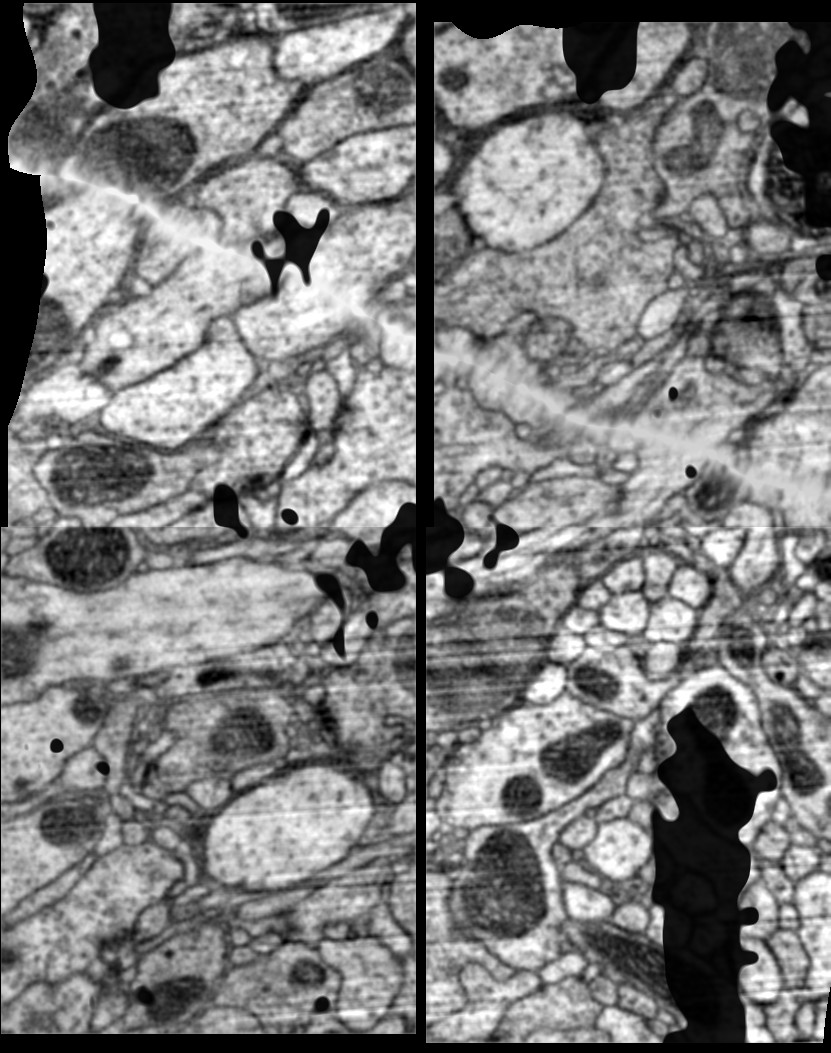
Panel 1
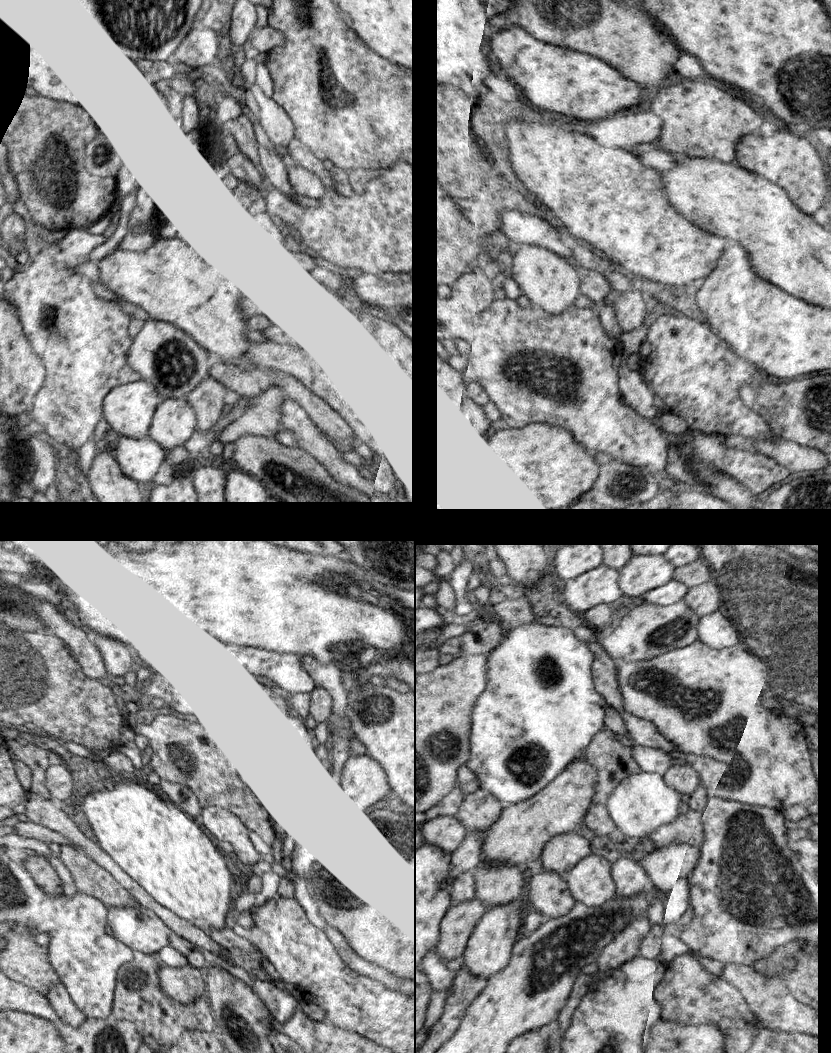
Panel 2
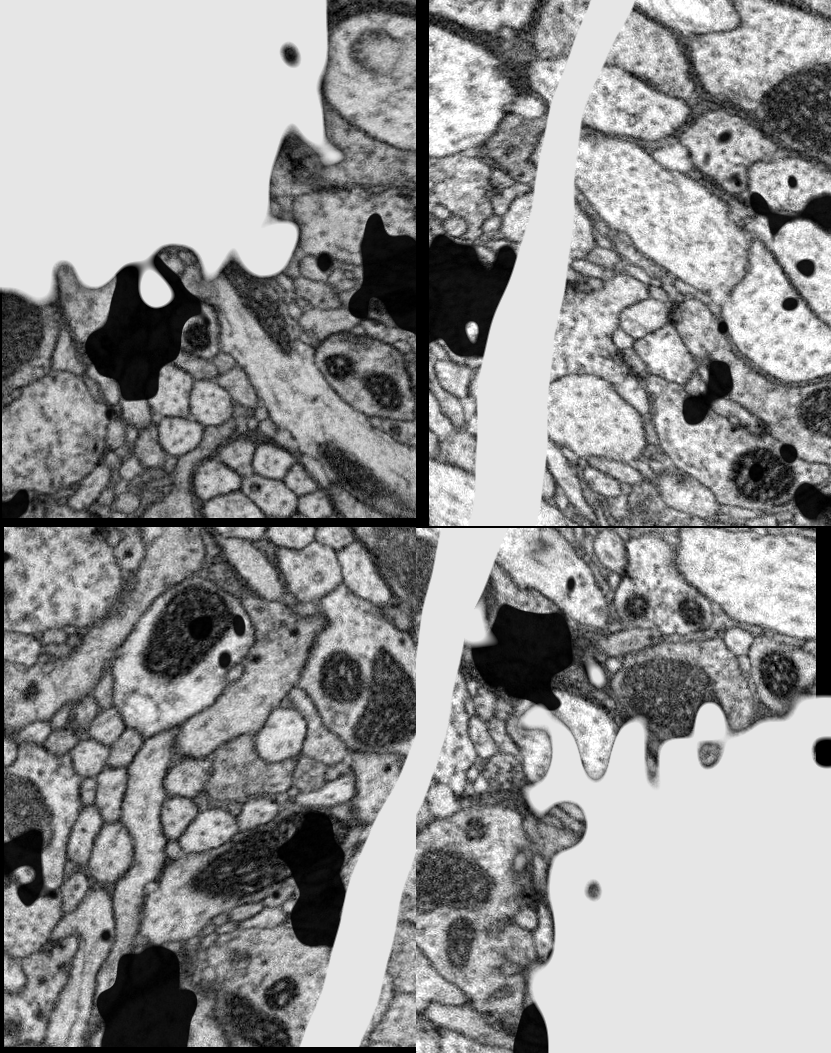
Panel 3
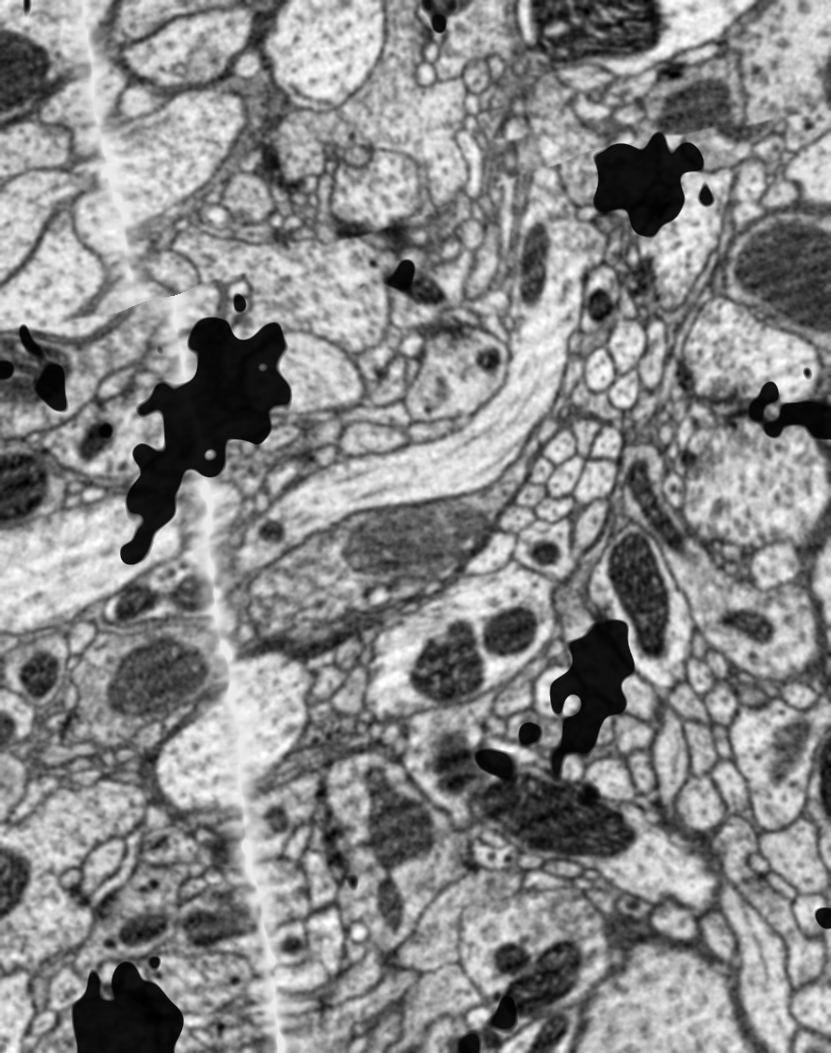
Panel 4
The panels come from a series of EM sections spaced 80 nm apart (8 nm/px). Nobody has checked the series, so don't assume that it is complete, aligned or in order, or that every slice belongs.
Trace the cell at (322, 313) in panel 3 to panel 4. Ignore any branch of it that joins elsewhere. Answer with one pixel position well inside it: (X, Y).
(487, 312)

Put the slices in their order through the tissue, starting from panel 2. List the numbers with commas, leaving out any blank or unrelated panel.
2, 1, 4, 3

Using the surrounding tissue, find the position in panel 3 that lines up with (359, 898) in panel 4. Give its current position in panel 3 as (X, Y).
(503, 936)

